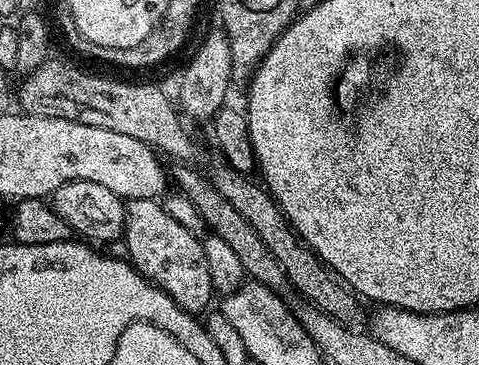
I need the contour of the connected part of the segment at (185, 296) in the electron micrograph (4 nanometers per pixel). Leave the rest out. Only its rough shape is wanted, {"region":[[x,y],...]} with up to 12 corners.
{"region":[[129,198],[127,261],[186,312],[214,298],[204,244]]}

